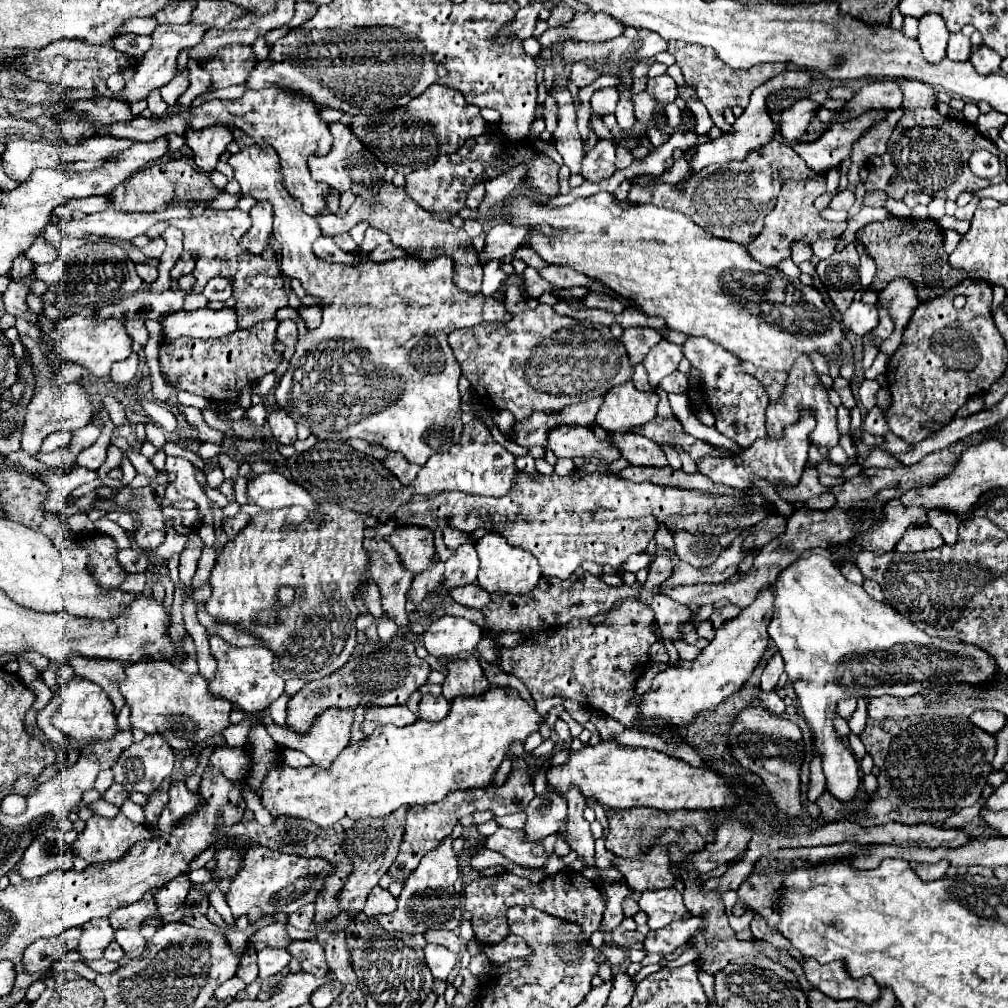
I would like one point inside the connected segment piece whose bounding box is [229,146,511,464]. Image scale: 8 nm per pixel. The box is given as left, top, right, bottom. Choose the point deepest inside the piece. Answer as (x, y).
(386, 374)

